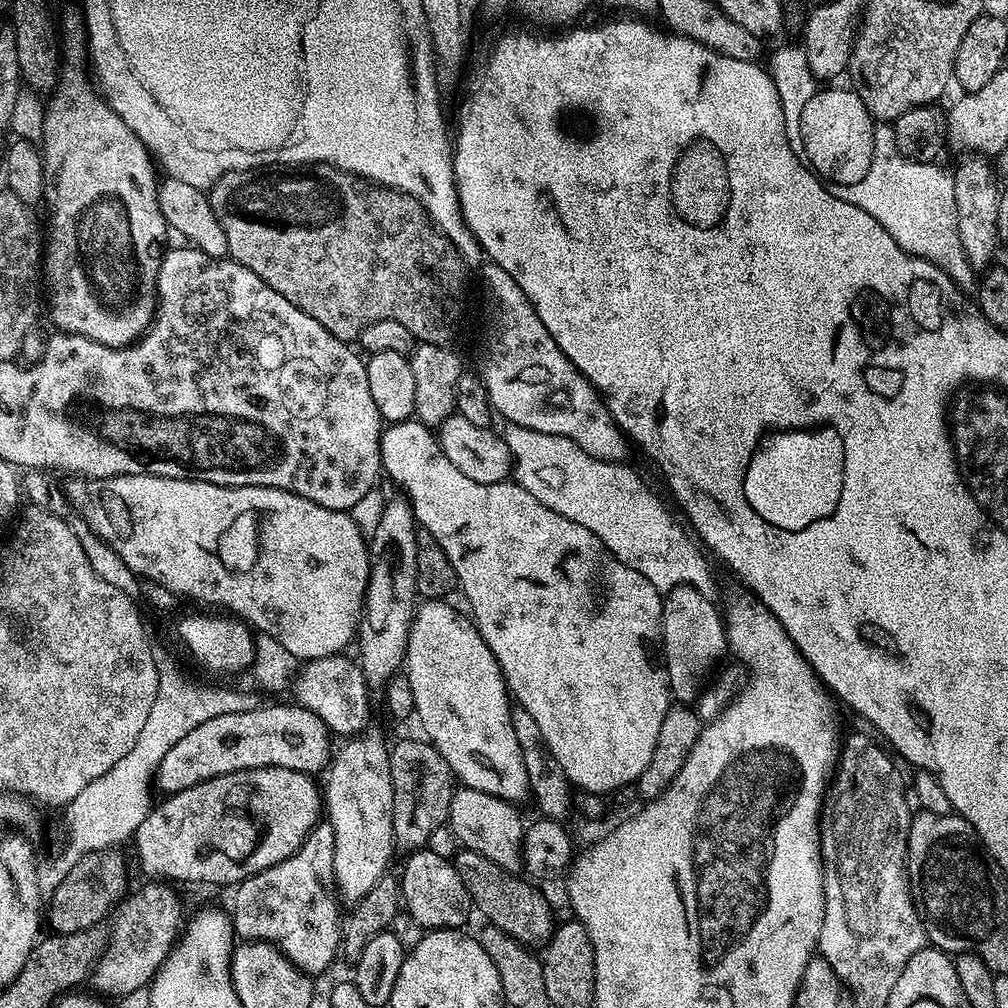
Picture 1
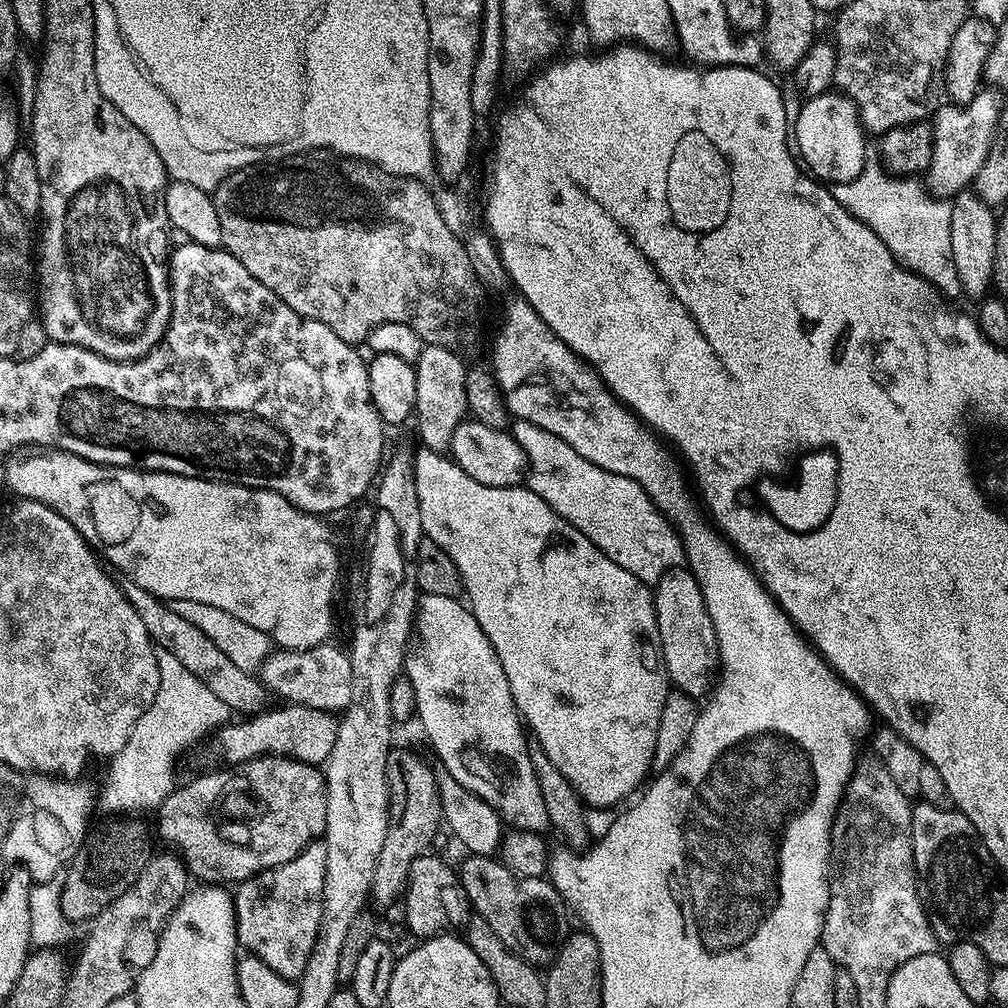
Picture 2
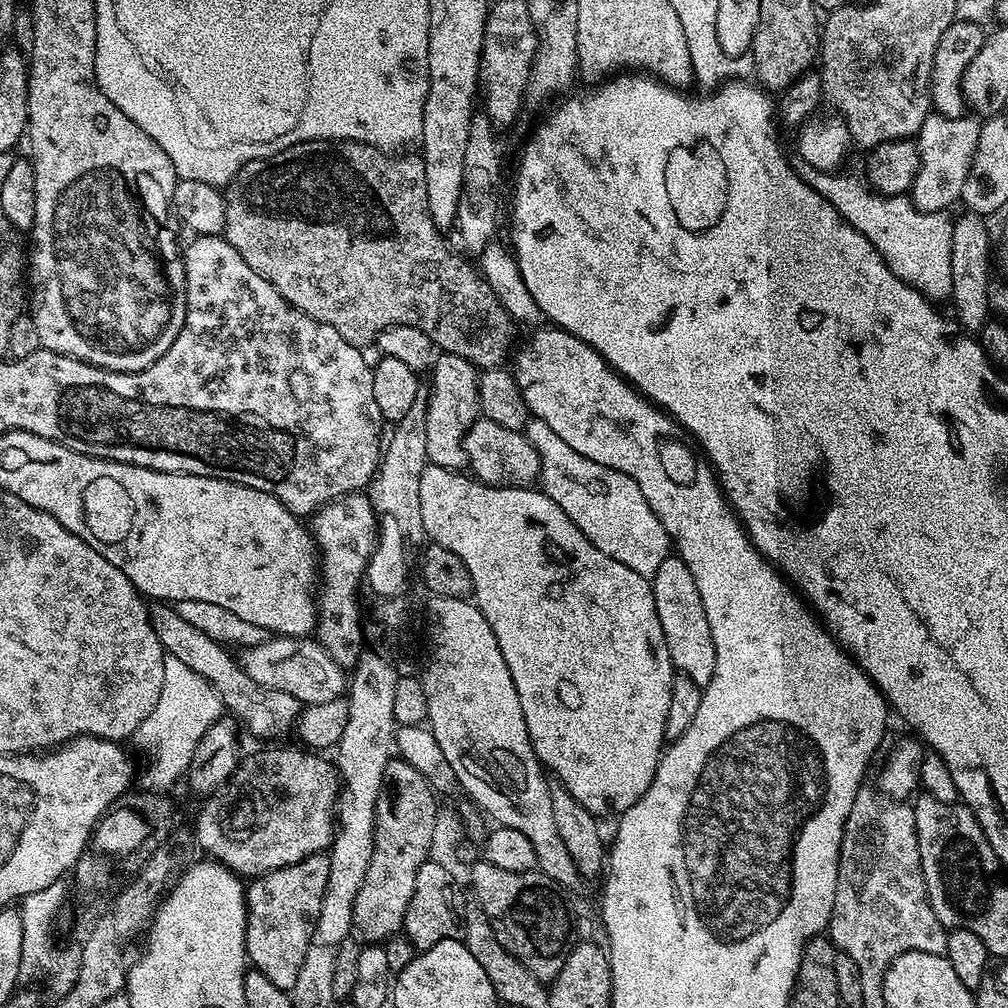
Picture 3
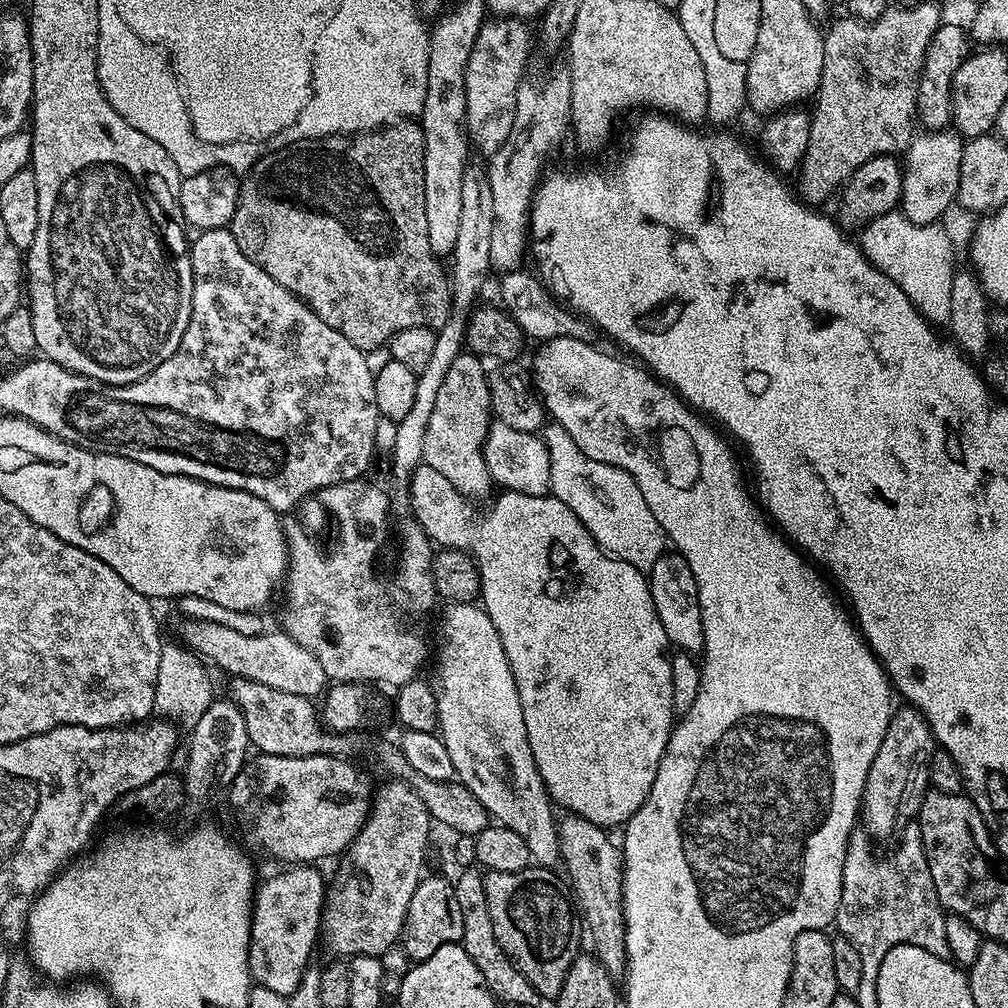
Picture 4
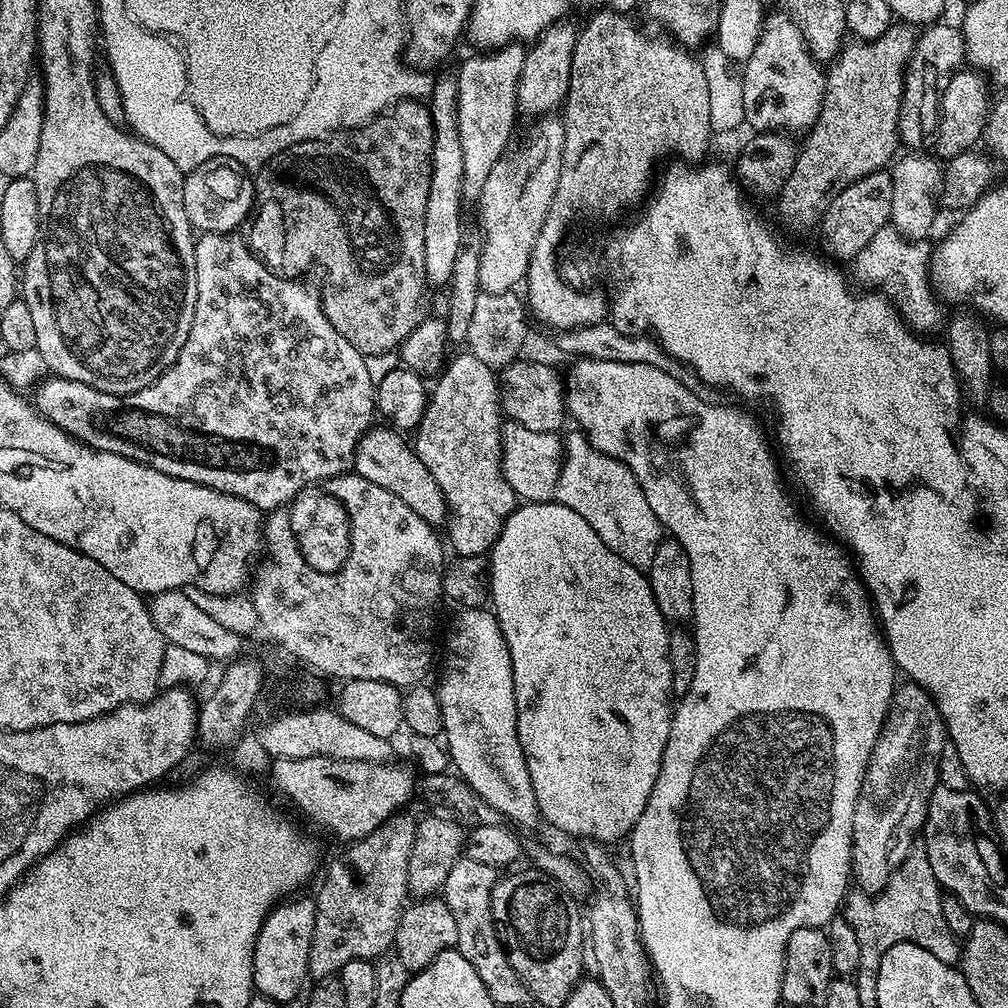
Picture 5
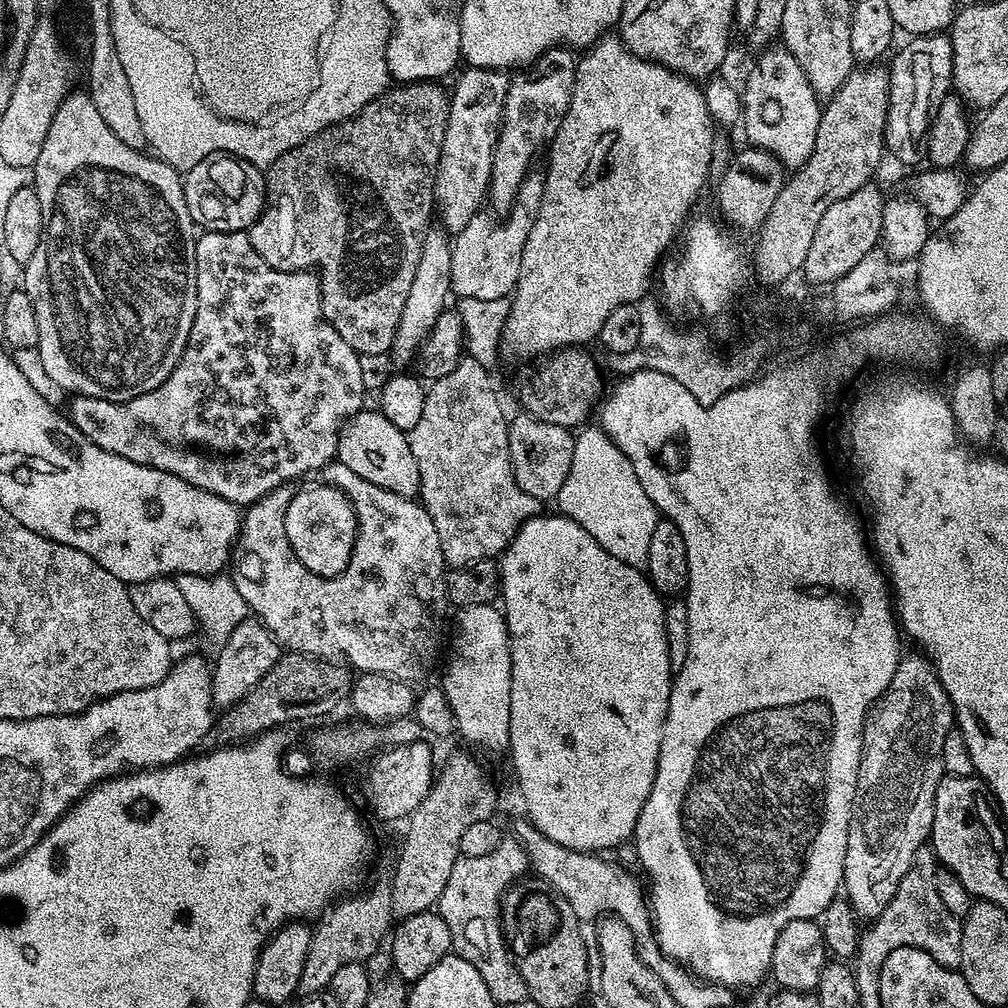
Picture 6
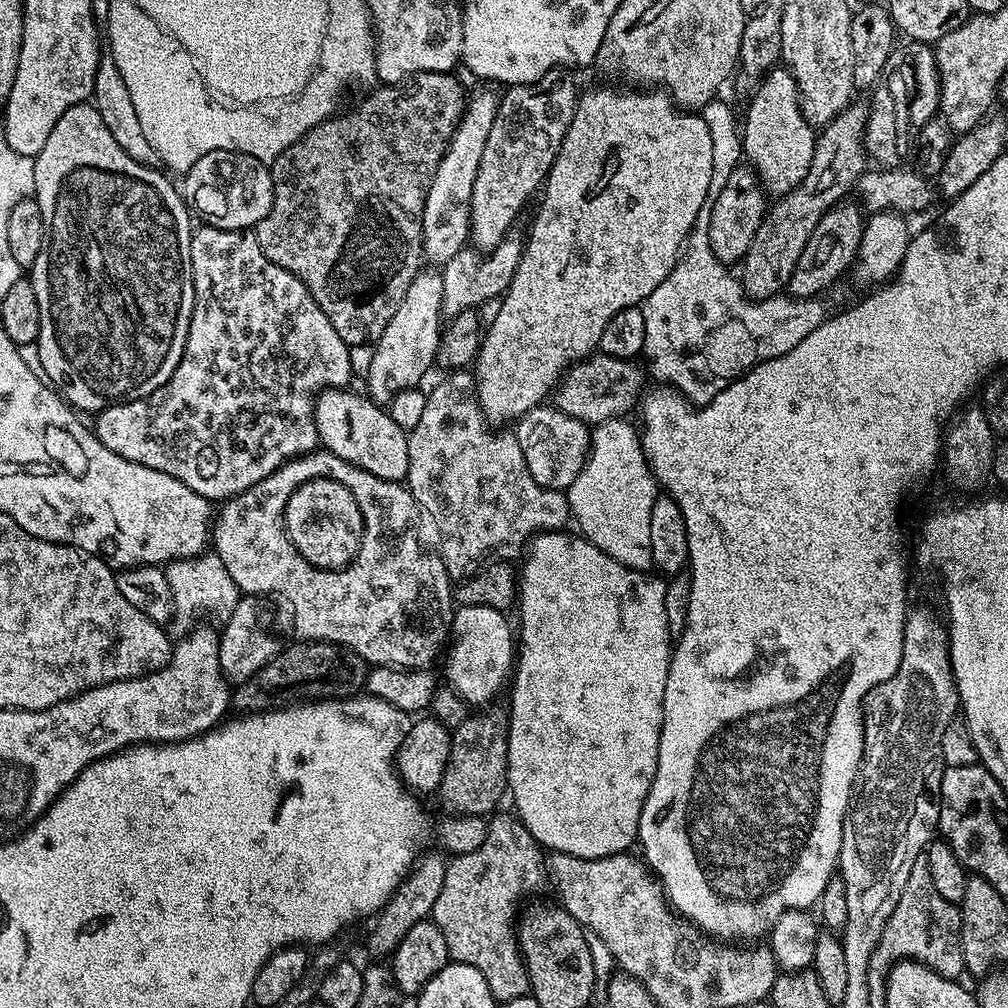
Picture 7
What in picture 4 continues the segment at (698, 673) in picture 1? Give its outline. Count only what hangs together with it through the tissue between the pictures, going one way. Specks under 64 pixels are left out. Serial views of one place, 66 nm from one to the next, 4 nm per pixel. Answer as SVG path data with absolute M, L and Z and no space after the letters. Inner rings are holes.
M666 550L658 562L654 562L647 577L654 610L658 610L658 619L662 622L662 630L666 630L669 645L684 654L703 653L702 610L698 602L698 582L694 582L694 574L690 574L690 562L686 562L680 552Z

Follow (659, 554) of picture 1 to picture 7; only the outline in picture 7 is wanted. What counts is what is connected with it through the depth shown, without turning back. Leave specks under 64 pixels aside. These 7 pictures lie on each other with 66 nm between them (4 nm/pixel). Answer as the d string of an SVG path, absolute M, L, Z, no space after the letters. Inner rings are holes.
M624 418L607 420L591 429L592 447L588 450L588 460L582 466L578 478L567 488L568 511L571 519L576 520L584 539L598 546L610 558L622 562L622 566L632 568L635 572L647 573L653 567L650 550L650 510L658 495L658 485L648 459L640 446L640 432Z

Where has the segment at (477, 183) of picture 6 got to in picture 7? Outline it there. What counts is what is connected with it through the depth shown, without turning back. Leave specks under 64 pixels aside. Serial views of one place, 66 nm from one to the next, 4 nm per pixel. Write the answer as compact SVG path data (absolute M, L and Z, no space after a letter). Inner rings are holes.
M476 92L467 97L464 112L456 127L452 129L452 140L444 152L442 162L434 174L434 182L430 182L430 190L426 194L426 206L418 225L418 232L424 235L424 252L433 260L433 265L442 266L454 258L470 240L468 230L470 222L470 194L474 194L474 178L478 178L478 162L482 162L482 150L486 146L486 137L490 134L490 126L496 117L498 103L497 93Z

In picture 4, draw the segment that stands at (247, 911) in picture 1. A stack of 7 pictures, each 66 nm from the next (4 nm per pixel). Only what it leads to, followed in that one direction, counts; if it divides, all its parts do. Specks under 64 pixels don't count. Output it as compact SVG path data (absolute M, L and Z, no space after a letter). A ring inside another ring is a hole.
M301 864L299 866L288 866L280 872L277 876L272 876L268 881L261 883L257 887L252 898L252 929L250 930L250 942L248 943L248 973L252 975L253 981L259 987L266 990L274 990L274 994L282 994L283 996L290 997L294 994L294 990L298 990L298 982L302 982L302 974L308 967L312 956L312 951L315 950L316 944L318 948L318 941L322 936L322 917L324 915L324 902L326 899L326 883L324 884L324 876L319 872L319 867L312 864Z

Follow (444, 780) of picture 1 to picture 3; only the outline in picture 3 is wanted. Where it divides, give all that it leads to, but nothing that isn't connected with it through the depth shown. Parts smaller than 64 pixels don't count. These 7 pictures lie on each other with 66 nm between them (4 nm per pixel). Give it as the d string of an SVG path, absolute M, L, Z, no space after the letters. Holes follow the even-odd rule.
M399 758L389 759L376 803L374 850L370 866L352 903L352 927L364 942L384 942L397 935L404 927L406 906L414 898L414 882L418 870L429 860L430 840L438 813L438 796L426 778Z

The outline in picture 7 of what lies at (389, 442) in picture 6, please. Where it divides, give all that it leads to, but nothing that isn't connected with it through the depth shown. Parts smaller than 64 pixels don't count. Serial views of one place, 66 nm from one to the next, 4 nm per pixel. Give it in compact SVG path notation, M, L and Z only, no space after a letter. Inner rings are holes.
M330 388L320 393L314 401L316 429L320 444L338 458L378 474L378 478L403 481L408 475L410 454L408 432L381 405L375 404L367 395L342 388Z

